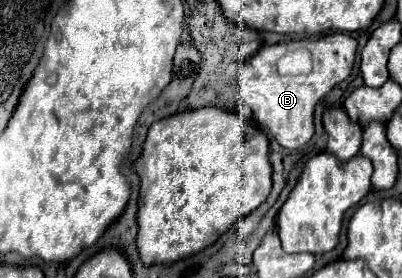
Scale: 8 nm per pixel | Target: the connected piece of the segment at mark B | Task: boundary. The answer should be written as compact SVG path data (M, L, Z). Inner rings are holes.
M333 33L315 41L285 41L279 45L263 45L239 71L237 87L239 101L243 101L255 115L261 129L277 139L285 149L303 147L315 133L313 109L337 83L349 77L357 53L357 41L345 33ZM307 49L311 55L311 71L307 75L279 75L277 61L293 51Z

